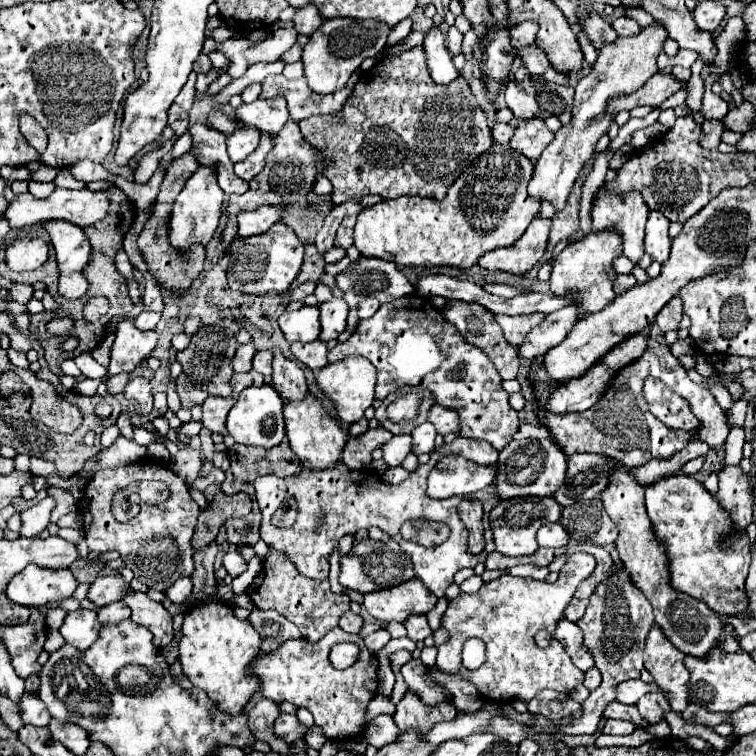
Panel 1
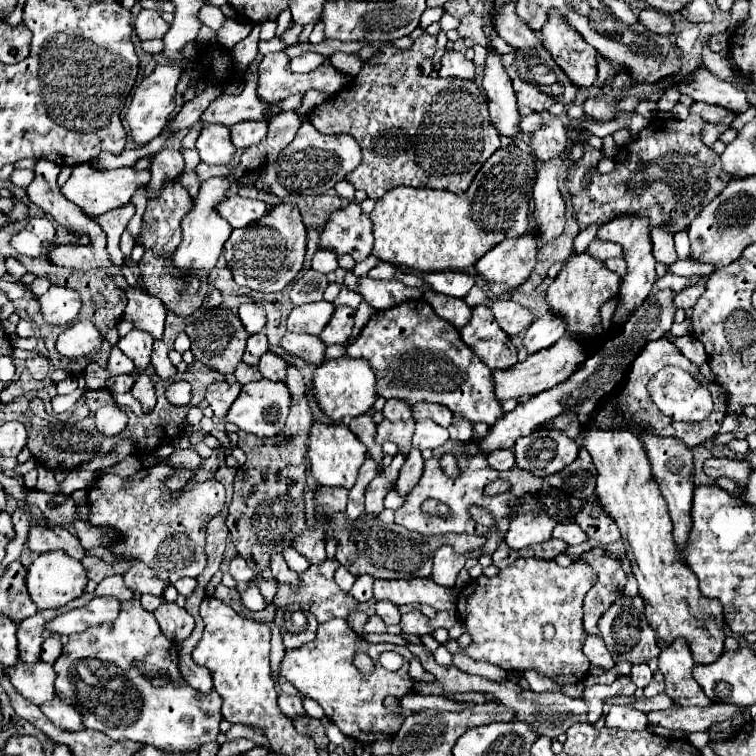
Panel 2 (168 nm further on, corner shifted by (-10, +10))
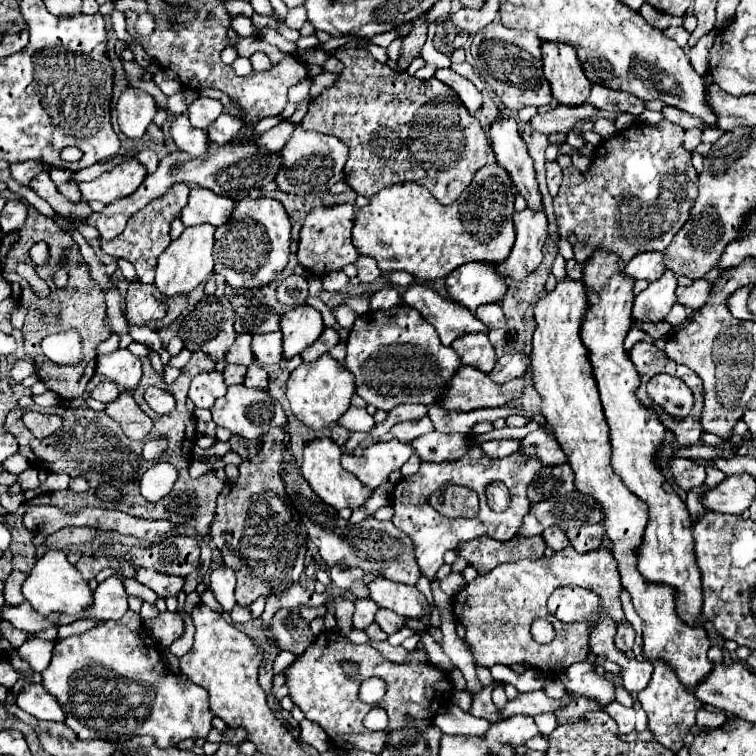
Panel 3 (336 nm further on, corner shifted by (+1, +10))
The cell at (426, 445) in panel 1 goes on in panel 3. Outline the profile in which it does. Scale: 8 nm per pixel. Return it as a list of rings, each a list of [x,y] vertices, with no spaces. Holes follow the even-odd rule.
[[[394,439],[386,443],[376,443],[364,449],[360,455],[342,453],[342,467],[348,473],[356,475],[368,489],[376,489],[380,483],[386,483],[388,475],[392,471],[398,471],[410,455],[412,447]]]

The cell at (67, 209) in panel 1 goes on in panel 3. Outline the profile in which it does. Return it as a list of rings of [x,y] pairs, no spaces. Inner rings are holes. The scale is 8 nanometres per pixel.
[[[128,157],[122,163],[114,165],[110,171],[102,173],[98,179],[80,183],[78,187],[82,191],[84,201],[98,199],[102,203],[112,203],[134,193],[142,185],[144,177],[146,167],[136,157]]]

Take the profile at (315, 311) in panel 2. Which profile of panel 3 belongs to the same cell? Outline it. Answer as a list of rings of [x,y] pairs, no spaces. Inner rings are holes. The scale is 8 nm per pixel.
[[[300,305],[282,315],[282,349],[284,361],[290,361],[294,355],[300,355],[308,345],[312,345],[320,331],[324,331],[322,315],[310,305]]]

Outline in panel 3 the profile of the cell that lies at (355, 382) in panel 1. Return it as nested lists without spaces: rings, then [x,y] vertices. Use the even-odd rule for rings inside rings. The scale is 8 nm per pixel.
[[[322,355],[310,365],[300,365],[296,371],[290,373],[286,381],[286,399],[290,401],[290,409],[296,419],[310,429],[324,429],[336,423],[350,409],[350,397],[354,393],[356,385],[352,373],[342,369],[330,355]]]

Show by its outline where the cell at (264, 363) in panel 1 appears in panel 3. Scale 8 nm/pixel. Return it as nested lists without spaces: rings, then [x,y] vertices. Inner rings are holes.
[[[252,363],[252,365],[248,367],[248,375],[246,375],[244,385],[266,391],[266,389],[268,389],[268,373],[266,373],[262,367],[258,367],[256,363]]]

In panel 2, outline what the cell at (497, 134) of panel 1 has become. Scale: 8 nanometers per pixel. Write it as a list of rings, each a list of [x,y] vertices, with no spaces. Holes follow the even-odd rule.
[[[531,113],[527,117],[521,117],[519,121],[519,127],[521,127],[521,133],[533,133],[535,129],[539,129],[543,125],[543,119],[537,115],[537,113]]]

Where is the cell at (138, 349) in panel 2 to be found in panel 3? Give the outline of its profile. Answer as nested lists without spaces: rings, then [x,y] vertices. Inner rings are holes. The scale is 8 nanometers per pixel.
[[[116,349],[110,355],[98,357],[96,373],[104,379],[116,383],[122,391],[134,393],[134,389],[140,383],[142,369],[140,369],[140,357],[130,353],[130,349]]]

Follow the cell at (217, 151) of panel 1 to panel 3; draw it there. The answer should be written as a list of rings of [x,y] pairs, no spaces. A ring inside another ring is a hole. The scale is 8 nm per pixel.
[[[182,113],[174,119],[170,133],[172,133],[172,141],[176,143],[176,147],[180,151],[190,153],[192,157],[200,157],[206,153],[206,145],[208,145],[206,131],[192,127],[186,113]]]

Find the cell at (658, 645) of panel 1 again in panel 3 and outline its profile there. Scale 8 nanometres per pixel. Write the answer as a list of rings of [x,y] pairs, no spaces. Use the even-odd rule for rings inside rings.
[[[652,661],[652,665],[654,665],[652,681],[644,691],[638,693],[638,701],[642,703],[642,709],[648,715],[648,731],[652,733],[652,737],[670,751],[678,753],[684,747],[682,743],[684,735],[688,733],[688,729],[692,729],[696,713],[702,707],[702,701],[696,695],[684,691],[684,685],[680,685],[676,673],[664,661]]]

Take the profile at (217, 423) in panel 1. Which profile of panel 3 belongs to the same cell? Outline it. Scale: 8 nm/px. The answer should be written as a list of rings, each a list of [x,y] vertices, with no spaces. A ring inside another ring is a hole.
[[[210,371],[210,373],[200,373],[192,379],[188,397],[194,401],[196,407],[210,409],[218,397],[226,393],[226,385],[222,379],[220,371]]]

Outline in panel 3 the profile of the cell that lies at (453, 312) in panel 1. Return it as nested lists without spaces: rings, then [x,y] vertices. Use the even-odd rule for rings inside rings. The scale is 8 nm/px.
[[[486,333],[462,335],[452,343],[452,349],[460,355],[464,365],[472,365],[482,373],[490,373],[496,363],[496,355]]]

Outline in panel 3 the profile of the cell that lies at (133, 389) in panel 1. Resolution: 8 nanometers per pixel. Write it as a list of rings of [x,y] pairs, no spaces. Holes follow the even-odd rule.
[[[122,393],[118,399],[108,403],[104,411],[108,417],[120,423],[124,435],[132,437],[134,441],[144,439],[152,429],[152,419],[146,413],[142,413],[142,409],[136,405],[130,393]]]

